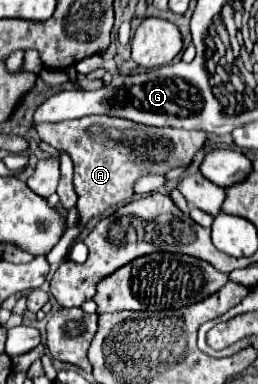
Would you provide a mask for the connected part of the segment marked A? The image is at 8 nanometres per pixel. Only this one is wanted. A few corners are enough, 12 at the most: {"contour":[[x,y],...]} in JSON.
{"contour":[[106,114],[40,124],[74,162],[82,224],[140,176],[190,164],[202,130]]}

